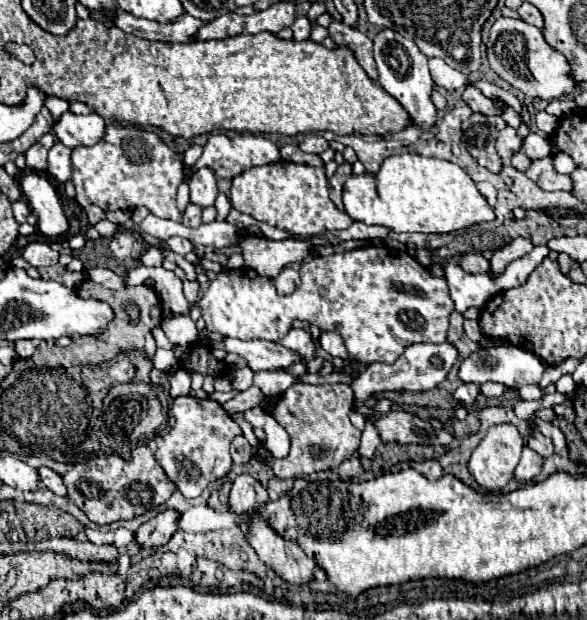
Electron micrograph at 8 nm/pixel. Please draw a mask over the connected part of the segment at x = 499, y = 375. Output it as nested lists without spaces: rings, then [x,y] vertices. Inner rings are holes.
[[[492,346],[481,347],[479,351],[471,353],[459,367],[457,377],[465,383],[485,383],[485,381],[492,381],[504,385],[505,387],[523,387],[523,385],[535,385],[539,383],[539,379],[543,377],[547,365],[533,353],[523,351],[518,347],[508,346]],[[487,355],[491,358],[487,361]]]

